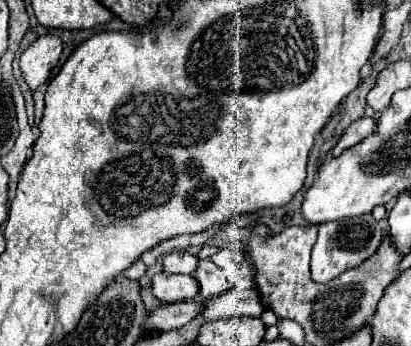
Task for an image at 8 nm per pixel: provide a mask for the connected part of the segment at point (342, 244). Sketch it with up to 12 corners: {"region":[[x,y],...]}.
{"region":[[370,213],[318,225],[312,279],[358,267],[380,245]]}

